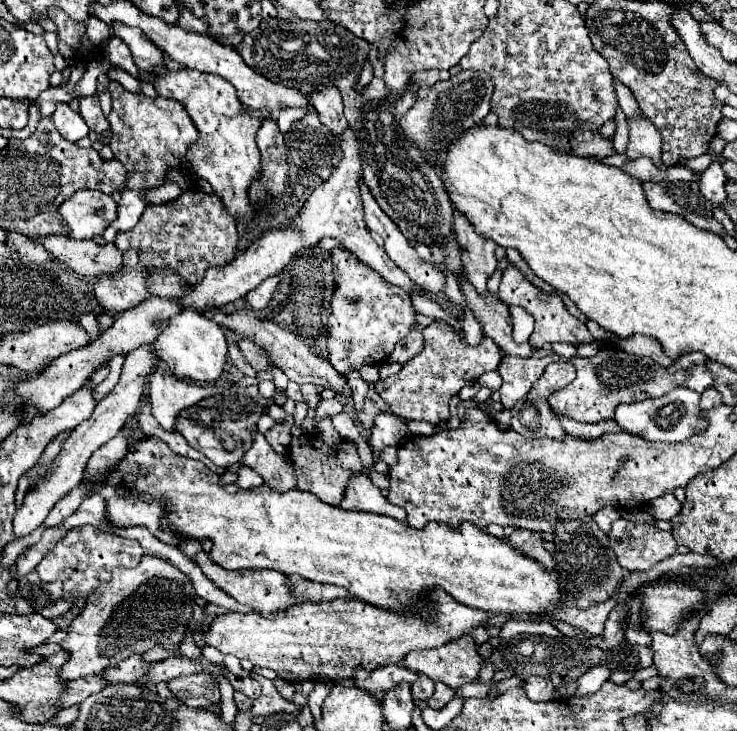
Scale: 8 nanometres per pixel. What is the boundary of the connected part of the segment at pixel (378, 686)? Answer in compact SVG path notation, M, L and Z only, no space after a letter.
M381 665L373 671L355 667L351 683L365 689L365 691L377 693L377 697L379 697L391 689L397 689L401 683L413 685L417 679L419 679L417 673L413 673L401 665Z

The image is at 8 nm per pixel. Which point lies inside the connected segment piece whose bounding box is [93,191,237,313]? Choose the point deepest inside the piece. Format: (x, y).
(195, 232)

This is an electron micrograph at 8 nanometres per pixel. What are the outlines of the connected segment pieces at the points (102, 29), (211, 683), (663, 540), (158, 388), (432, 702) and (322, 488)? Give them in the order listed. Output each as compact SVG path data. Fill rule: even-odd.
M93 15L87 21L87 33L85 35L87 35L87 39L91 41L93 47L103 47L111 39L109 27L103 21L99 21L97 17L93 17Z
M189 675L169 681L169 689L177 699L189 707L213 707L219 705L219 685L213 675Z
M617 519L613 523L609 545L619 565L629 571L649 571L655 563L675 555L679 547L673 533L627 519Z
M157 367L157 371L149 379L149 403L151 403L151 415L157 419L157 423L167 429L175 431L175 423L181 411L193 407L205 397L212 397L217 393L223 393L230 385L202 386L195 383L181 381L173 377L163 367Z
M435 683L435 693L433 693L433 697L427 701L427 705L433 707L433 709L439 709L439 707L445 707L453 697L455 697L455 691L453 691L449 685Z
M301 433L299 437L291 439L287 457L293 463L295 475L297 475L297 489L299 491L309 491L315 497L319 497L323 503L339 507L343 497L345 497L345 489L347 483L351 481L353 475L357 475L361 471L361 461L357 455L357 443L343 439L337 445L327 445L319 435L313 433Z

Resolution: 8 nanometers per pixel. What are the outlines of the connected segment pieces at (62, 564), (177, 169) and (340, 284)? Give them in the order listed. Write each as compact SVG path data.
M83 525L69 529L67 535L53 547L53 551L49 551L41 559L35 571L47 583L61 581L65 599L85 603L101 585L111 581L111 571L115 567L137 567L143 553L143 547L135 539L123 539L113 533L105 533L93 525Z
M117 81L109 83L109 91L113 97L113 109L107 117L111 131L105 133L105 137L109 139L109 147L115 159L119 159L129 173L127 189L153 189L173 181L179 183L185 191L195 179L193 171L189 169L185 149L197 141L197 129L193 129L193 123L189 121L183 105L175 99L151 99L143 93L127 91Z
M333 249L331 259L337 289L331 301L327 353L333 369L341 375L347 375L351 371L359 371L363 365L385 361L393 353L395 345L413 327L415 307L405 289L387 283L377 271L361 263L347 249Z

